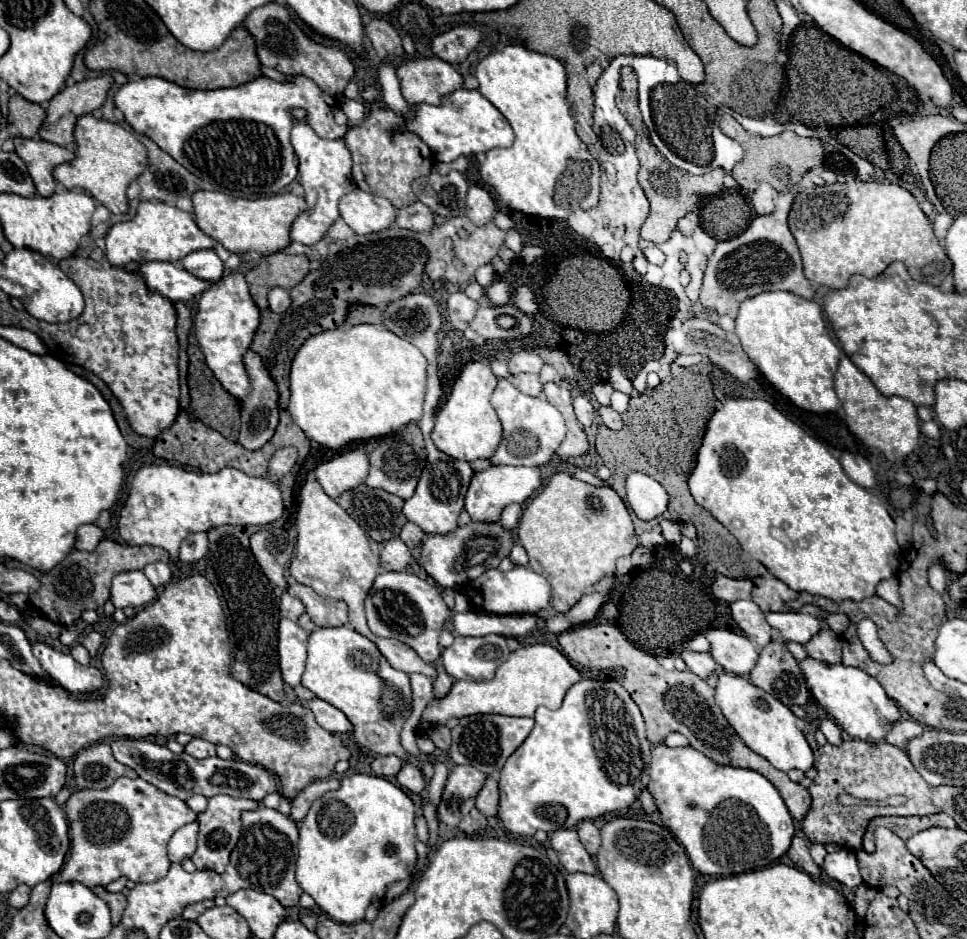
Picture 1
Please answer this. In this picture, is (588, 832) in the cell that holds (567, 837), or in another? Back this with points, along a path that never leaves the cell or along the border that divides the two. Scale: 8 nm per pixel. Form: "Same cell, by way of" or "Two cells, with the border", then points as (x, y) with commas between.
Two cells, with the border (576, 828), (579, 838), (583, 843), (583, 846), (585, 846), (587, 852), (589, 852), (589, 854), (595, 858)

